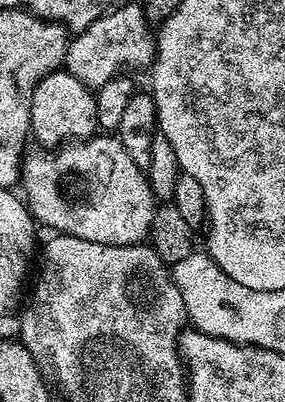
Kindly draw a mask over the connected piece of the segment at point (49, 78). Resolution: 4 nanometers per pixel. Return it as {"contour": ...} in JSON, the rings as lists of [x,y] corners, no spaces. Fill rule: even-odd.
{"contour":[[[61,68],[53,74],[47,74],[34,88],[34,96],[30,104],[30,131],[37,143],[48,148],[55,148],[65,142],[79,142],[93,137],[97,133],[96,96],[89,87],[82,84],[67,70]]]}

